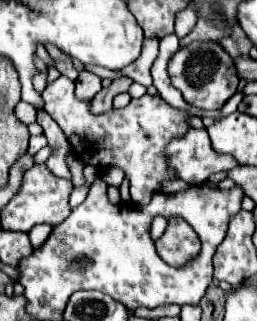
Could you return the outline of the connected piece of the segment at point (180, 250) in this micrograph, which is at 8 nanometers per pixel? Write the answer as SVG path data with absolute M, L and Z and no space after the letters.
M172 216L164 234L156 240L156 252L166 264L182 266L200 252L198 234L184 218Z

